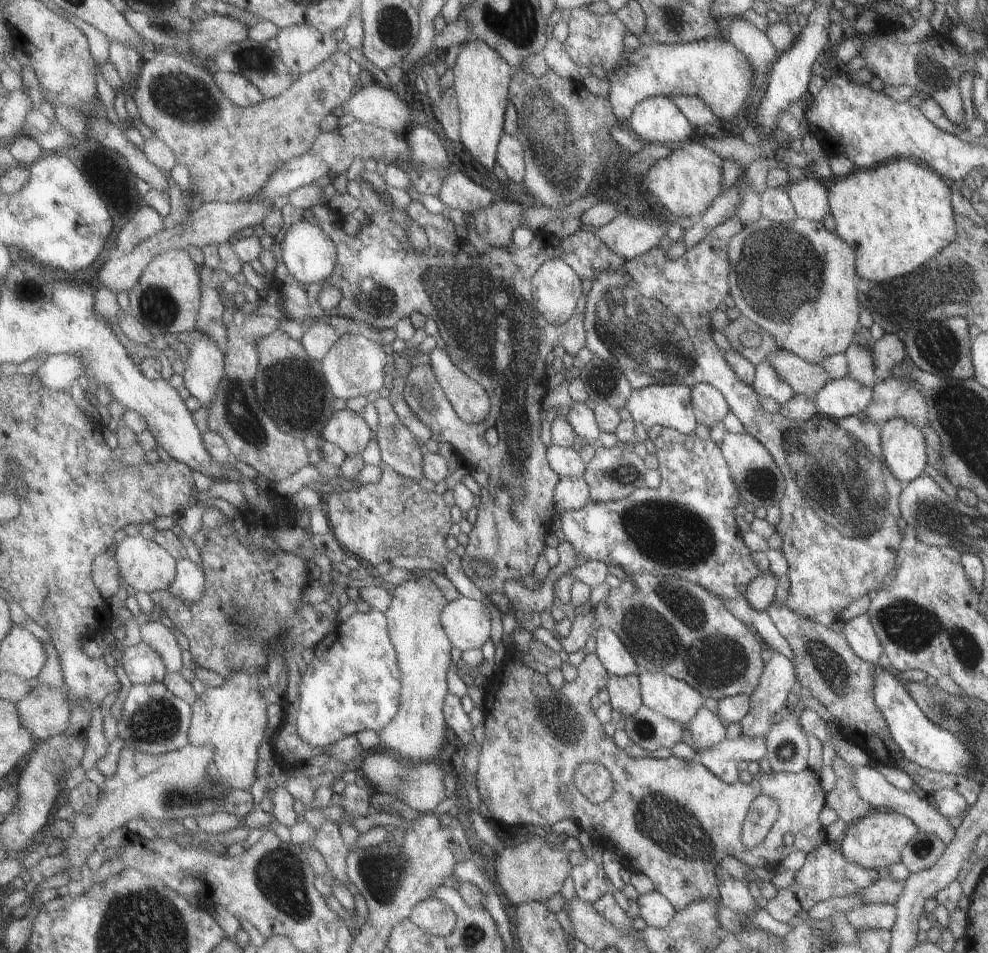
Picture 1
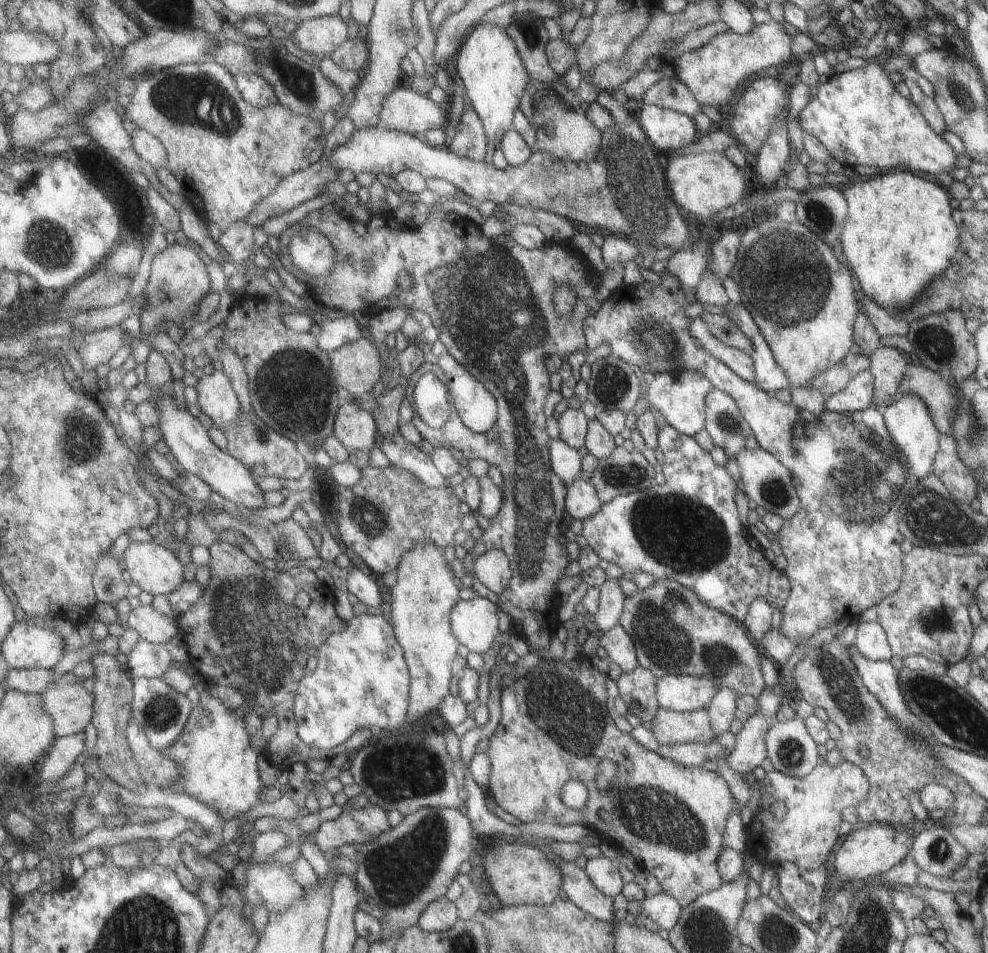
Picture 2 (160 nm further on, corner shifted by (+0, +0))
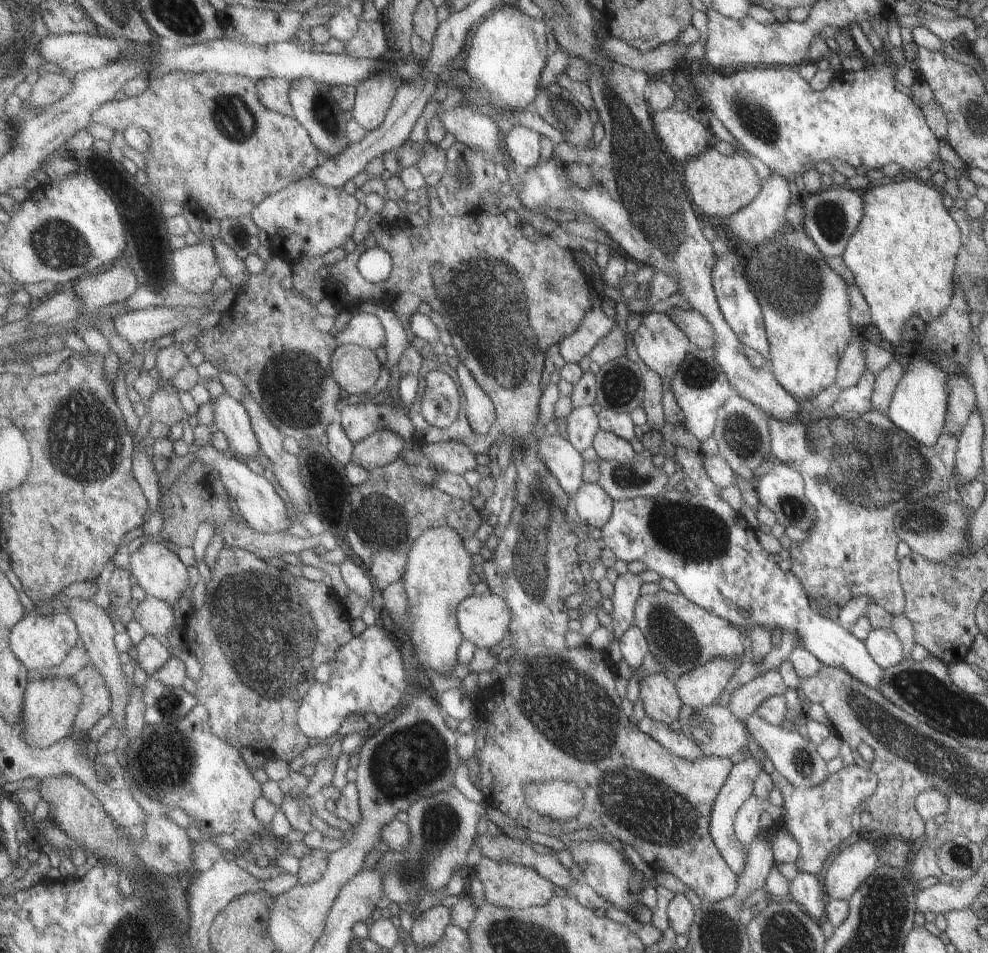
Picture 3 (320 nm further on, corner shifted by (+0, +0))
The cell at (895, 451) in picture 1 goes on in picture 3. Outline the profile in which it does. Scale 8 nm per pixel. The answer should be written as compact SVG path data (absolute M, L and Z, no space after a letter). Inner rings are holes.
M917 347L912 360L903 371L884 415L909 438L915 439L921 448L931 446L942 433L944 416L947 412L948 390L945 388L948 381L947 373L940 370L931 361L925 359Z

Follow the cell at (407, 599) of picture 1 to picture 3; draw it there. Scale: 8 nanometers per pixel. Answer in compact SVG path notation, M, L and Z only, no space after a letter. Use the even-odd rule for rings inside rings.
M448 526L433 527L425 531L409 551L405 576L401 580L408 594L409 604L411 605L410 613L414 620L414 628L409 633L409 637L416 651L415 657L427 674L427 678L429 678L429 675L426 669L429 672L435 670L439 680L443 680L447 676L446 674L453 670L453 666L457 664L457 657L459 656L457 650L459 650L461 642L466 639L460 629L457 611L460 604L473 594L473 586L477 580L473 568L478 563L478 557L471 554L463 546L463 542L465 542L465 539L454 528Z

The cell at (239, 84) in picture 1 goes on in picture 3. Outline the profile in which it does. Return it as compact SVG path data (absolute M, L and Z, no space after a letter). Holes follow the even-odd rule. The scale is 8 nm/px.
M267 77L255 84L260 101L270 109L291 116L294 113L290 101L292 82L285 77Z

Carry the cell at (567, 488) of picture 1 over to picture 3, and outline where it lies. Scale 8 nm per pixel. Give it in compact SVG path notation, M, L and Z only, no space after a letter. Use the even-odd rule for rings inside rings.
M583 483L574 494L571 505L579 522L602 529L614 513L614 498L597 483Z

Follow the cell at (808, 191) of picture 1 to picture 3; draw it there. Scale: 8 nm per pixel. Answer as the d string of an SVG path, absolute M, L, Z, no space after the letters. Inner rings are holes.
M846 186L823 187L816 193L804 195L801 200L804 208L803 231L824 256L839 256L862 219L864 204L860 191Z

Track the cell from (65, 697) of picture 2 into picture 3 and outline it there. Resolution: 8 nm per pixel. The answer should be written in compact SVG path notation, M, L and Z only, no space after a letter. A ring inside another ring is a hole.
M93 663L82 668L73 680L84 692L84 700L81 703L74 730L75 734L84 735L110 712L113 704L112 692L104 676Z

